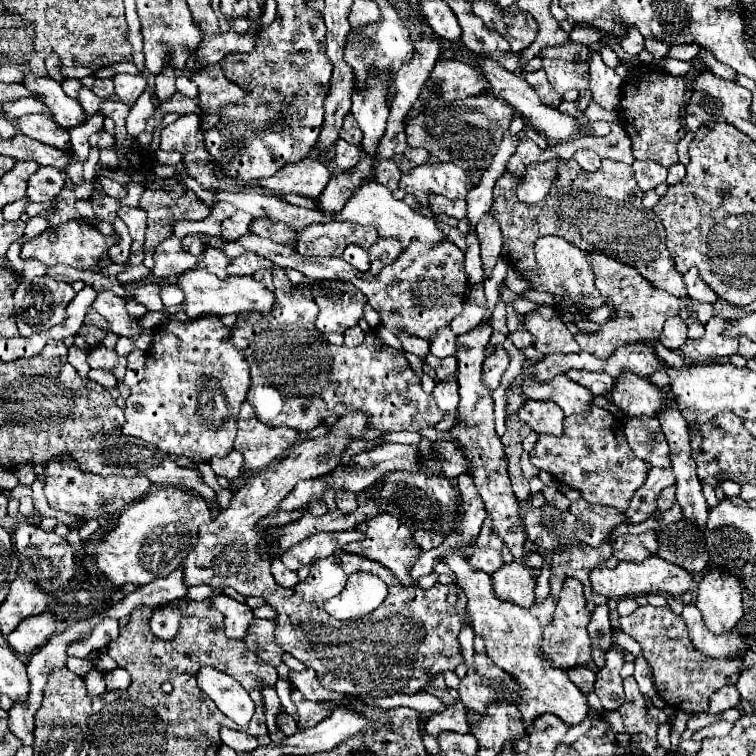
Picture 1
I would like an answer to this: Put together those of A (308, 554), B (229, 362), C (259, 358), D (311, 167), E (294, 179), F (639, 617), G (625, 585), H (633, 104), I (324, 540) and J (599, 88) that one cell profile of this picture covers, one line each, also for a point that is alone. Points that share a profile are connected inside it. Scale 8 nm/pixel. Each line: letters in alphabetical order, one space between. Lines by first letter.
A I
B
C
D E
F
G
H
J

